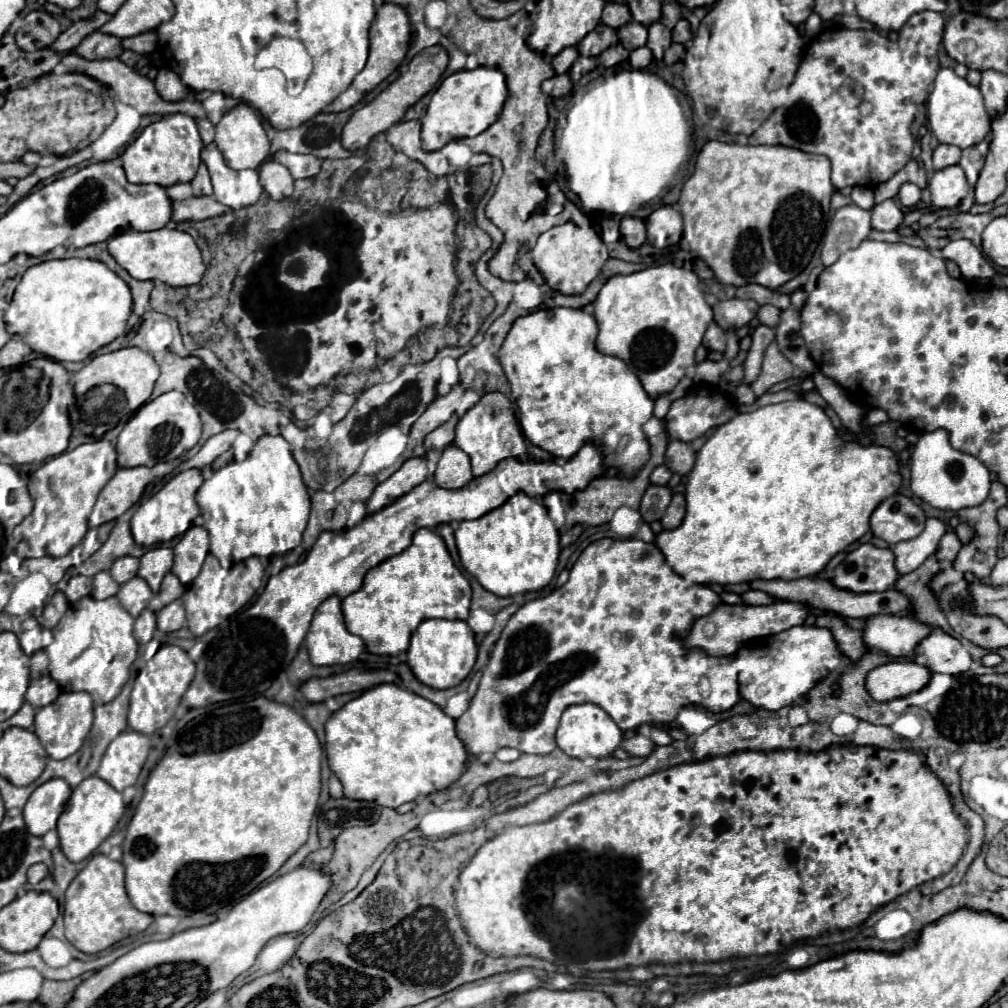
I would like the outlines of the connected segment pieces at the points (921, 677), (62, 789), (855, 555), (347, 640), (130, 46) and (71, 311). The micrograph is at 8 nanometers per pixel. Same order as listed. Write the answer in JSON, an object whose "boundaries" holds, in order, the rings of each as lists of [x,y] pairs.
{"boundaries":[[[[888,662],[868,672],[866,690],[876,702],[888,702],[922,690],[930,680],[930,670],[916,662]]],[[[60,778],[48,780],[42,786],[38,786],[28,798],[22,812],[28,832],[44,836],[48,830],[54,830],[56,820],[62,814],[70,794],[72,794],[70,786]]],[[[860,544],[834,570],[834,586],[850,592],[884,592],[898,580],[890,548]]],[[[332,596],[316,608],[306,634],[306,646],[314,666],[348,664],[364,652],[362,638],[350,634],[344,626],[340,598]]],[[[144,32],[144,34],[122,40],[122,46],[124,46],[124,50],[132,50],[136,54],[148,54],[148,52],[152,54],[158,46],[158,36],[156,36],[156,32]]],[[[48,260],[28,268],[6,310],[6,330],[58,362],[86,360],[124,334],[132,312],[128,284],[98,260]]]]}

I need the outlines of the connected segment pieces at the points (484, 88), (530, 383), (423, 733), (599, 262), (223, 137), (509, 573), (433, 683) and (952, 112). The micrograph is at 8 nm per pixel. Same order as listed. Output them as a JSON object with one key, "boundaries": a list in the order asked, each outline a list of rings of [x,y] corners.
{"boundaries":[[[[480,66],[476,70],[460,70],[444,78],[442,84],[432,94],[432,100],[426,108],[426,116],[420,119],[420,137],[424,150],[434,152],[452,140],[478,136],[498,120],[506,96],[508,96],[506,80],[500,70]]],[[[536,310],[512,324],[498,352],[498,358],[512,386],[512,396],[518,404],[522,432],[534,446],[540,446],[556,458],[568,460],[584,444],[592,442],[600,450],[606,468],[616,468],[620,476],[632,478],[632,474],[638,474],[638,470],[650,458],[650,444],[646,434],[642,432],[642,426],[652,418],[654,400],[646,394],[636,374],[628,370],[628,366],[620,358],[606,356],[596,350],[596,334],[596,320],[584,310]]],[[[380,684],[366,690],[362,696],[350,700],[336,710],[325,725],[324,750],[330,770],[344,786],[346,798],[376,802],[378,806],[398,808],[404,802],[428,796],[448,788],[460,778],[466,768],[468,752],[456,736],[456,722],[442,712],[434,702],[400,688],[396,684]]],[[[566,222],[546,230],[532,248],[532,256],[536,268],[552,290],[562,294],[582,294],[608,260],[608,248],[594,228],[580,228],[574,222]]],[[[238,104],[230,112],[222,116],[222,120],[216,124],[216,138],[214,144],[222,152],[226,164],[234,170],[246,170],[246,168],[258,168],[268,156],[270,156],[270,142],[262,128],[258,112],[248,104]]],[[[518,492],[482,518],[460,522],[454,536],[462,566],[484,586],[484,590],[492,590],[492,594],[514,596],[518,592],[542,590],[556,572],[560,554],[558,530],[548,510],[524,492]]],[[[424,620],[412,634],[408,648],[408,666],[416,678],[430,688],[454,688],[474,668],[478,646],[474,632],[464,620]]],[[[940,68],[934,90],[926,102],[928,127],[942,144],[954,144],[958,148],[968,148],[986,138],[990,132],[990,116],[984,108],[982,94],[976,86],[960,78],[952,68]]]]}

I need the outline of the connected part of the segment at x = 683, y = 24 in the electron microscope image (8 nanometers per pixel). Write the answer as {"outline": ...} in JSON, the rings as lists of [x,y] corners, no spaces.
{"outline":[[[682,18],[682,20],[674,26],[674,30],[672,30],[672,40],[684,44],[684,42],[688,42],[690,38],[692,38],[692,34],[690,34],[690,22]]]}

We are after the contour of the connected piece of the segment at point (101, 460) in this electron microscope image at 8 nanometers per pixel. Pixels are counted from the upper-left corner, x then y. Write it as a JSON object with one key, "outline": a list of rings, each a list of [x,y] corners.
{"outline":[[[108,440],[82,444],[46,460],[30,476],[28,490],[34,500],[34,510],[14,530],[16,554],[20,558],[66,556],[84,538],[94,502],[116,470],[116,448]]]}

